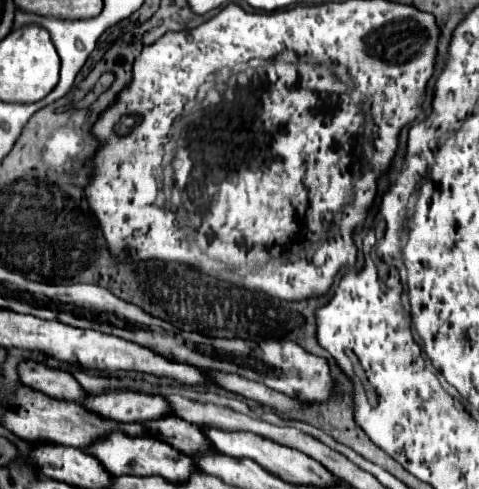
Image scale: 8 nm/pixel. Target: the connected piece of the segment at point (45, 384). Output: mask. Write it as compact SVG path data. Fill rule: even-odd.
M25 362L19 368L21 382L41 390L53 398L63 398L71 402L85 402L89 394L83 390L83 386L73 378L71 372L65 370L55 370L39 362Z

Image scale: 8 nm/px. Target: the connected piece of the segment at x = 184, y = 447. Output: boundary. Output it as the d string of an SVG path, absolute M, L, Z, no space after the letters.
M161 418L155 422L147 422L145 424L147 430L151 430L151 434L167 444L171 444L173 448L181 450L183 454L191 456L191 454L207 454L213 450L213 446L207 442L207 438L203 438L203 430L197 424L191 422L183 422L179 418Z

